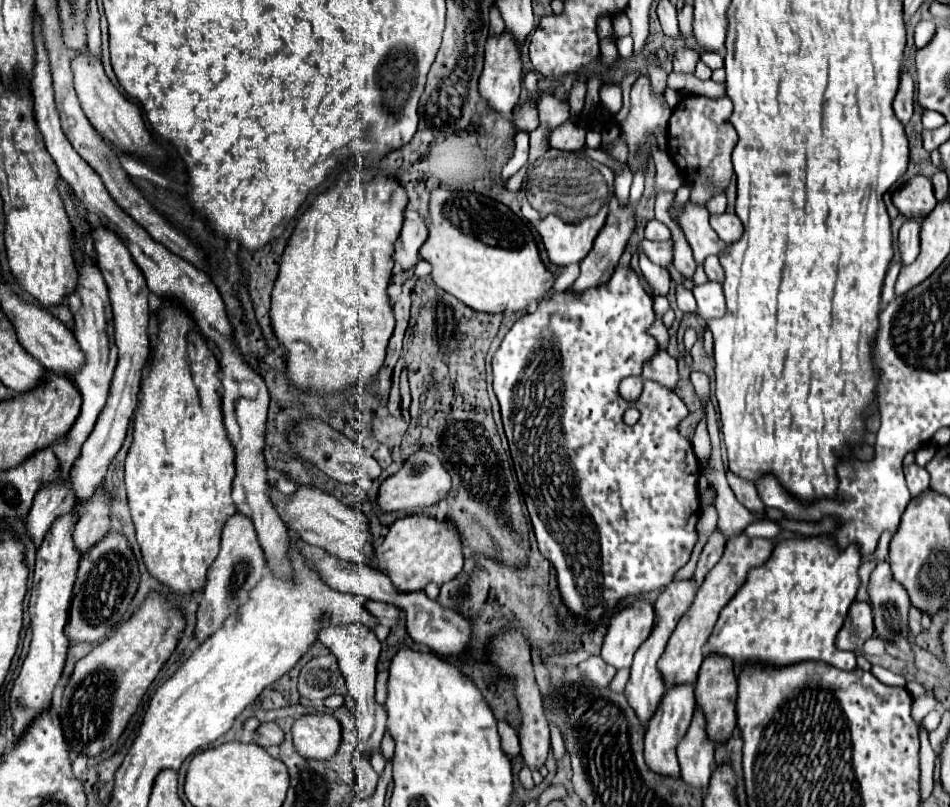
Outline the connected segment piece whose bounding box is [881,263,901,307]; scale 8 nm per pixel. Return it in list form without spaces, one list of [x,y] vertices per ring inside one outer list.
[[[893,263],[885,275],[885,283],[881,291],[881,307],[885,307],[895,297],[895,279],[897,279],[899,269],[901,269],[901,263]]]

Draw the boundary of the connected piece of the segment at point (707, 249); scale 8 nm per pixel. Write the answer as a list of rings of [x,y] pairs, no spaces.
[[[687,203],[677,213],[677,219],[699,265],[703,265],[709,255],[721,257],[727,253],[727,245],[709,225],[709,211],[705,207],[695,207],[693,203]]]

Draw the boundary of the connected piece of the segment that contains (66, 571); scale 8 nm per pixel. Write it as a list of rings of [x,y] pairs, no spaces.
[[[61,515],[53,521],[51,529],[47,531],[43,543],[37,551],[37,563],[35,563],[35,575],[33,575],[33,589],[29,599],[29,615],[31,615],[31,627],[33,627],[33,639],[29,647],[29,655],[21,667],[19,677],[15,679],[15,687],[11,691],[11,713],[13,713],[13,733],[15,737],[21,735],[23,729],[29,727],[29,723],[49,707],[51,695],[55,689],[55,683],[61,677],[65,655],[67,655],[67,637],[63,633],[67,617],[69,617],[69,601],[73,583],[77,577],[77,567],[81,553],[73,543],[73,525],[75,519],[71,515]]]

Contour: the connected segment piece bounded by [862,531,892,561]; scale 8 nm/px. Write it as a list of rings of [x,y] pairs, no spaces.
[[[884,531],[879,539],[878,547],[873,553],[867,557],[863,557],[862,561],[870,561],[873,559],[888,560],[889,558],[889,543],[891,541],[892,534],[889,531]]]

